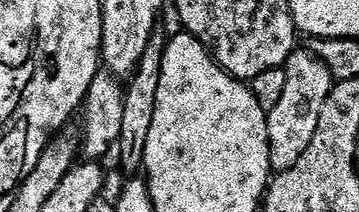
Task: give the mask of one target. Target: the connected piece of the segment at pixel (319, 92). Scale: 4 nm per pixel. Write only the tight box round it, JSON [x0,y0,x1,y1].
[268,49,332,172]

